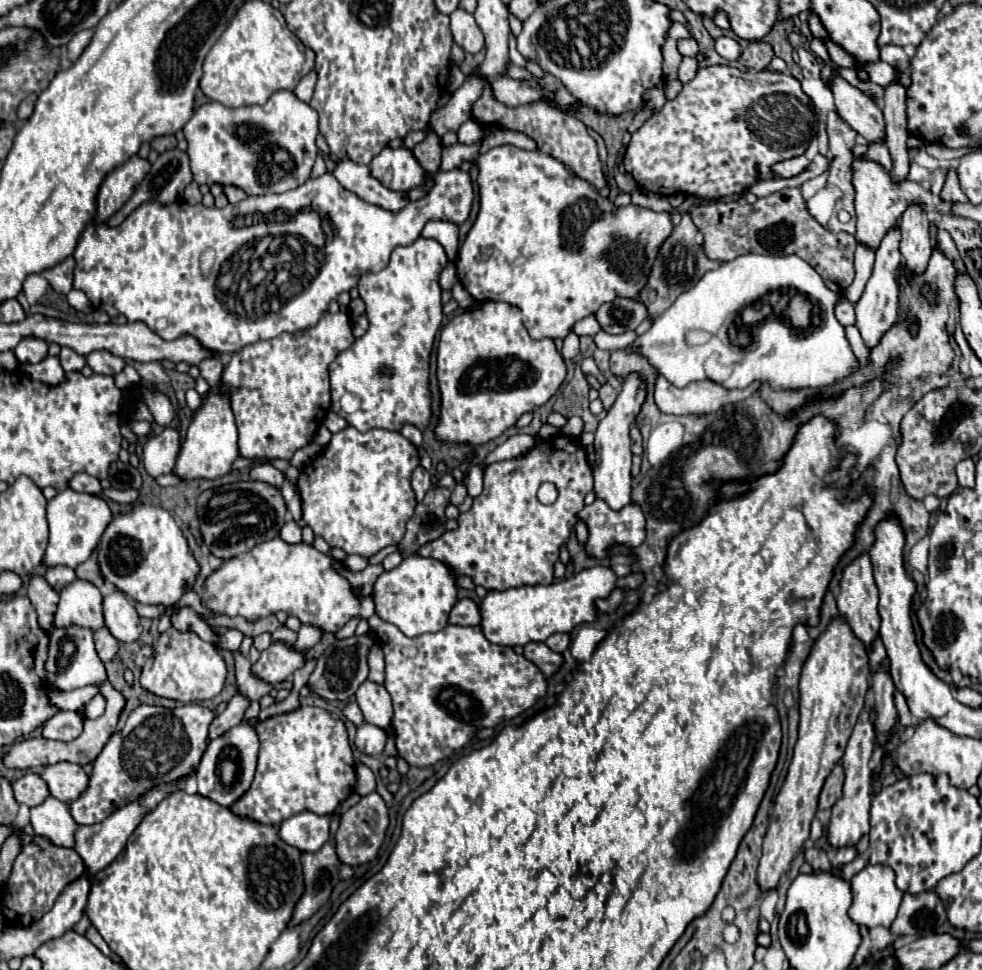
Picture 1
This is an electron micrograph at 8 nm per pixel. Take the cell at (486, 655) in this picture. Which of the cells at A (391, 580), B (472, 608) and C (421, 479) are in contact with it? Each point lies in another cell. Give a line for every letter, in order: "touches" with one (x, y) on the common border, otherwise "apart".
A: touches (404, 633)
B: touches (463, 625)
C: apart

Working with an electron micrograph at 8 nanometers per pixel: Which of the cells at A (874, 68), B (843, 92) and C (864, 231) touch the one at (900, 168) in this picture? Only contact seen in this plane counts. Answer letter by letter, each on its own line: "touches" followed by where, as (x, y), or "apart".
A: touches (898, 83)
B: touches (884, 120)
C: touches (895, 182)

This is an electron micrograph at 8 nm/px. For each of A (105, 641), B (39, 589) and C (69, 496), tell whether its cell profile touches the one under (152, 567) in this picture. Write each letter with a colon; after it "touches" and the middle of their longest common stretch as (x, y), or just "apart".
A: apart
B: apart
C: touches (105, 530)

